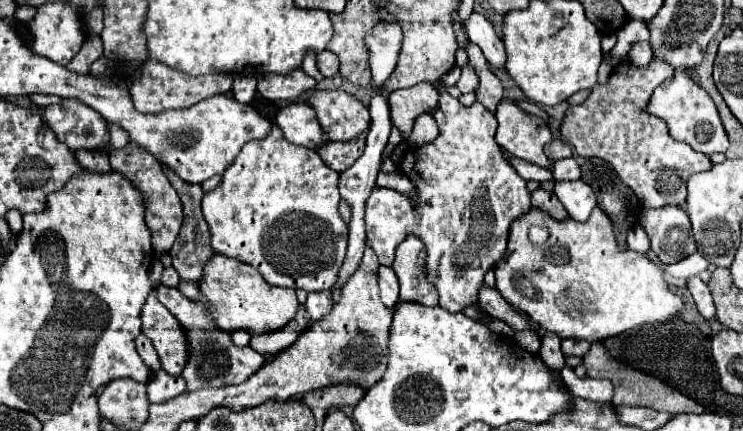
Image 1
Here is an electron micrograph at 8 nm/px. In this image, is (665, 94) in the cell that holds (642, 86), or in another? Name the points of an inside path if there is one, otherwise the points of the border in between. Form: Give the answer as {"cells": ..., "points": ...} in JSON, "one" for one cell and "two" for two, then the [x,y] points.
{"cells":"two","points":[[675,70],[670,80],[663,82],[663,84],[658,85],[654,89],[645,108],[647,114],[664,120],[669,134],[671,134]]}

